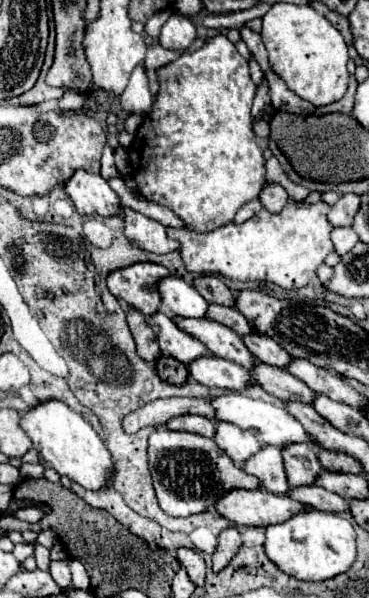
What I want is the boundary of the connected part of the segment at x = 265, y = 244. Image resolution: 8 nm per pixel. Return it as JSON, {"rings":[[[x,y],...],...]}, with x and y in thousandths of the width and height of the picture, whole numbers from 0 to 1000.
{"rings":[[[780,336],[764,356],[748,360],[710,349],[667,373],[618,373],[558,390],[461,380],[455,396],[488,406],[488,430],[515,457],[591,457],[645,470],[726,470],[764,483],[813,483],[856,463],[851,453],[905,416],[894,403],[900,376],[883,366],[889,349],[873,336],[851,343]]]}

